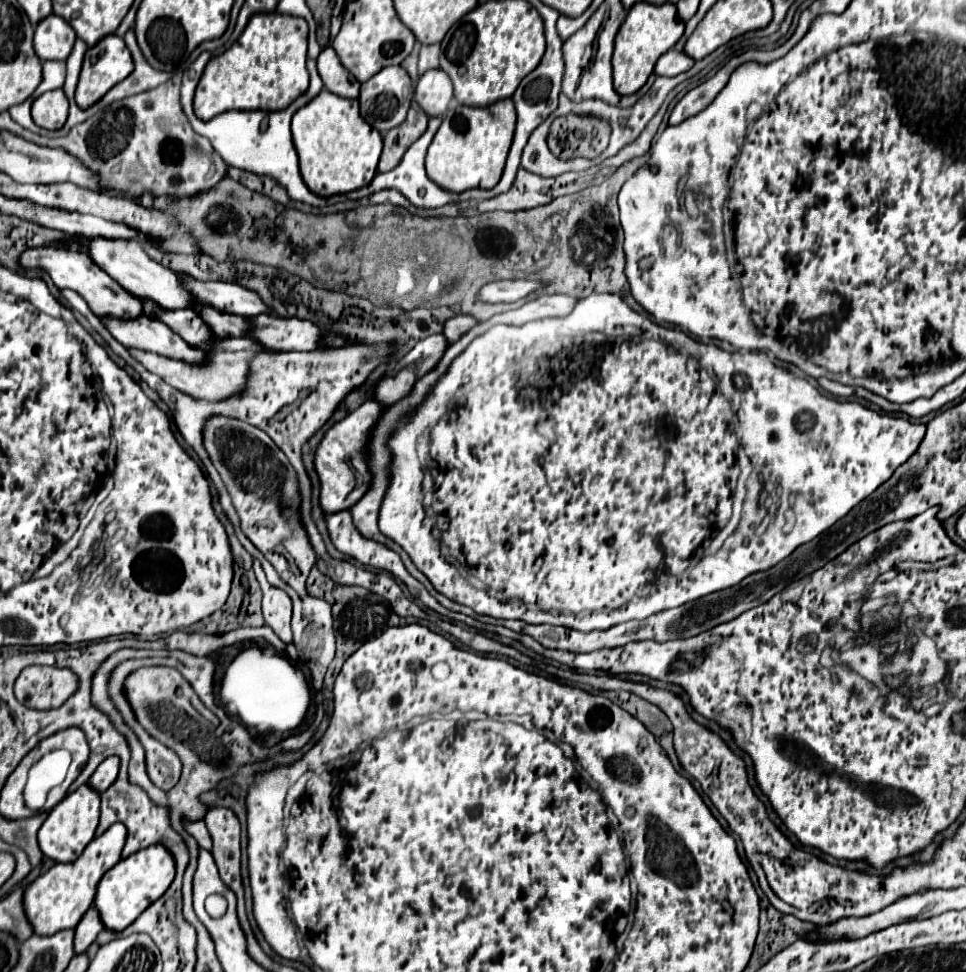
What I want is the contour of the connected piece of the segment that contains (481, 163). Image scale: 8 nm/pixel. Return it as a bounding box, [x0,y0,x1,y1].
[425,99,515,193]

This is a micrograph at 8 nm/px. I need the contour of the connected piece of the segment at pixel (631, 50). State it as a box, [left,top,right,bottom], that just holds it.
[613,3,685,95]

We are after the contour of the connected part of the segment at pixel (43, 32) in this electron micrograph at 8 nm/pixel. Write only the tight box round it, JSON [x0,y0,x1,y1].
[35,15,75,61]

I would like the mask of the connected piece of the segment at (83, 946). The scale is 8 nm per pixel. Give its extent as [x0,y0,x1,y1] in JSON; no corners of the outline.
[75,907,103,953]

